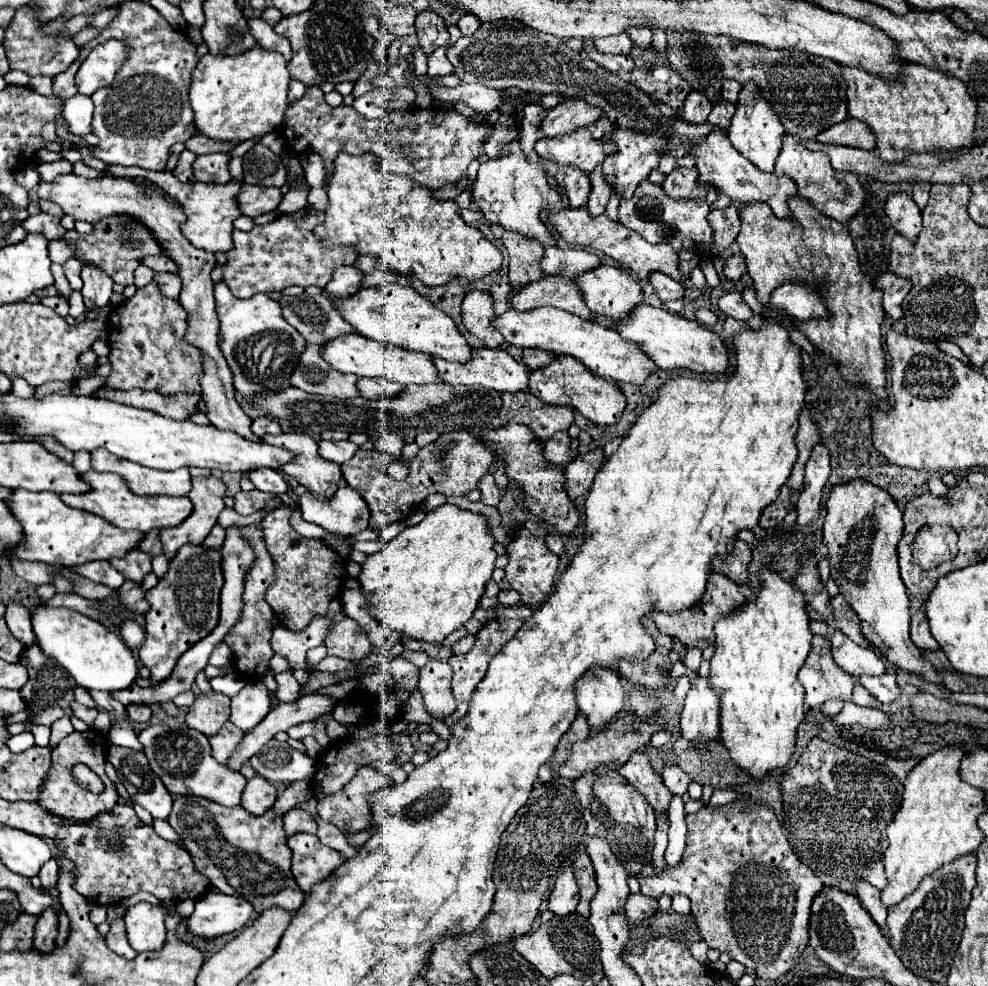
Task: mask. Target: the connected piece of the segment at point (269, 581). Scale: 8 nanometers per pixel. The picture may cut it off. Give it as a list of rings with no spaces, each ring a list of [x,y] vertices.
[[[261,525],[245,527],[245,537],[253,543],[253,549],[257,549],[257,563],[249,569],[249,575],[245,579],[241,619],[229,631],[229,635],[225,637],[225,643],[231,647],[231,651],[236,656],[236,667],[238,671],[243,673],[243,677],[245,679],[257,679],[257,677],[261,677],[269,671],[269,659],[273,657],[273,649],[269,645],[269,639],[271,639],[271,631],[273,631],[271,619],[275,615],[273,615],[273,609],[265,601],[265,593],[275,583],[275,567],[273,567],[273,561],[271,561],[267,549],[265,549]]]

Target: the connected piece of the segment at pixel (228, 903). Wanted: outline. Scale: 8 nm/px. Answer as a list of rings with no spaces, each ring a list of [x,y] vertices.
[[[207,893],[195,901],[195,911],[187,919],[187,925],[189,931],[199,937],[219,937],[241,931],[253,911],[253,905],[241,897]]]

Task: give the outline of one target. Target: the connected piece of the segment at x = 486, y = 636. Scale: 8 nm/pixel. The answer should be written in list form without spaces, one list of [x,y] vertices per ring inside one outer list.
[[[491,619],[487,621],[475,639],[475,645],[465,655],[453,655],[451,667],[453,667],[453,697],[457,703],[469,703],[473,691],[477,689],[477,683],[485,677],[489,661],[493,655],[497,655],[505,639],[513,639],[515,633],[523,627],[523,619]]]

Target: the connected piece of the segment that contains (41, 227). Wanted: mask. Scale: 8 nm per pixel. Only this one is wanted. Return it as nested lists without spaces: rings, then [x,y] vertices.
[[[39,211],[25,219],[25,229],[29,233],[43,233],[47,239],[61,239],[65,235],[65,227],[61,225],[57,215]]]

